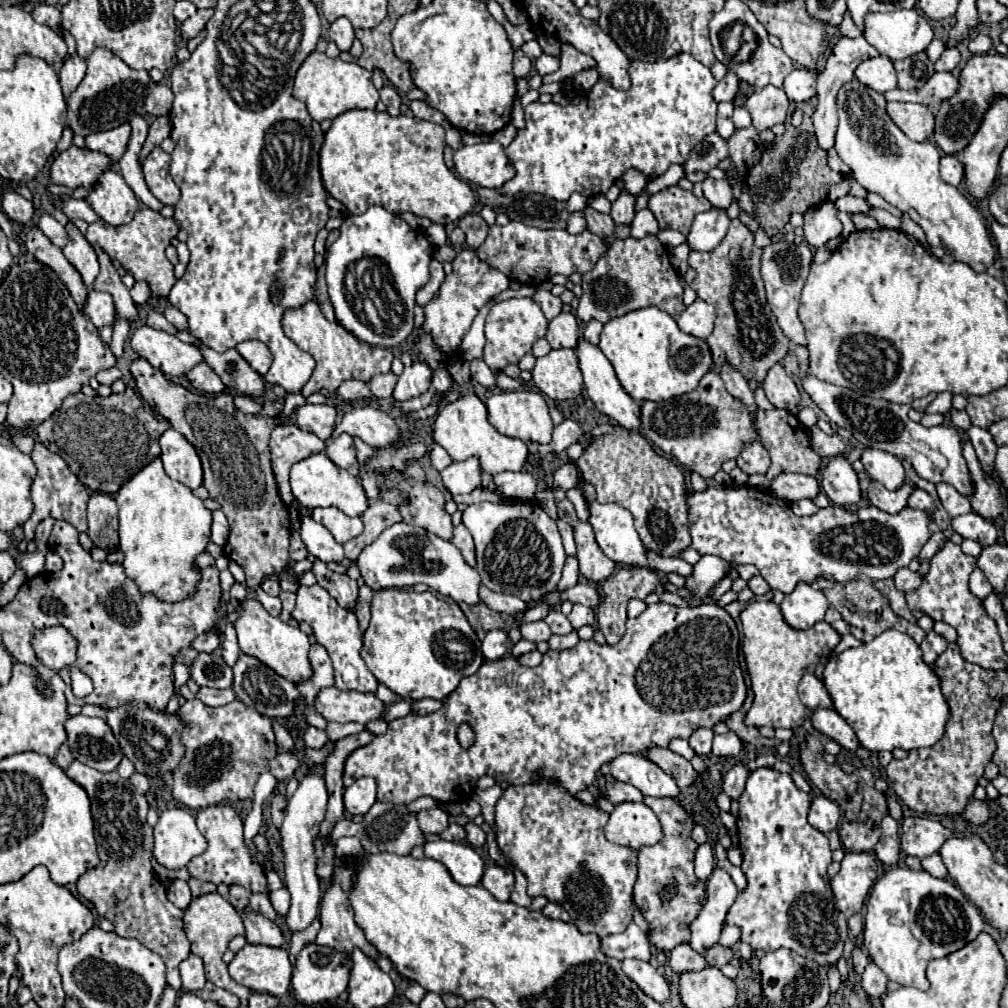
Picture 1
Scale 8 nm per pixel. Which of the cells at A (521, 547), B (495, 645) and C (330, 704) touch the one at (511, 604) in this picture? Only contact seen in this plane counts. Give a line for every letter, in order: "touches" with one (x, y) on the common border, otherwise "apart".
A: touches (504, 593)
B: apart
C: apart

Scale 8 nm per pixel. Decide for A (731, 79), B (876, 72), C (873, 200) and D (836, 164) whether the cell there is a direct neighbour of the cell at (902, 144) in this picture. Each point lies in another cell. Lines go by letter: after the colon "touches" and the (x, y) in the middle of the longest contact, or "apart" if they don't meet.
A: apart
B: touches (868, 86)
C: touches (886, 201)
D: touches (842, 161)

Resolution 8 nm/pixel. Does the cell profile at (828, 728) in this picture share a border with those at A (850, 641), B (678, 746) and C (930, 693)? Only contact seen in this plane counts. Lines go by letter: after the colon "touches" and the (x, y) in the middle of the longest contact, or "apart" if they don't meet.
A: apart
B: apart
C: touches (848, 724)

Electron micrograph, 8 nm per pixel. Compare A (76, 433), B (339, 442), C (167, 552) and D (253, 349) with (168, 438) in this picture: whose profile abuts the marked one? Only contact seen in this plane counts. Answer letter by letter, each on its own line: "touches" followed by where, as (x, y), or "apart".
A: touches (158, 441)
B: apart
C: touches (172, 477)
D: apart

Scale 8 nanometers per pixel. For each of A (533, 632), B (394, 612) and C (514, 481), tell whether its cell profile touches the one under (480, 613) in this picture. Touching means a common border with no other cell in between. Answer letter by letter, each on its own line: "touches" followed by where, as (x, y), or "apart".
A: apart
B: touches (469, 623)
C: apart

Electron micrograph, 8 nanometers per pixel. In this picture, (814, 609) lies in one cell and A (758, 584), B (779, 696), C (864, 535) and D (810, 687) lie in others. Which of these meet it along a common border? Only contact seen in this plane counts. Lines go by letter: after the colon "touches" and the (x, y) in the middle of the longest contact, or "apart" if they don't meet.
A: apart
B: touches (793, 627)
C: touches (795, 587)
D: apart

